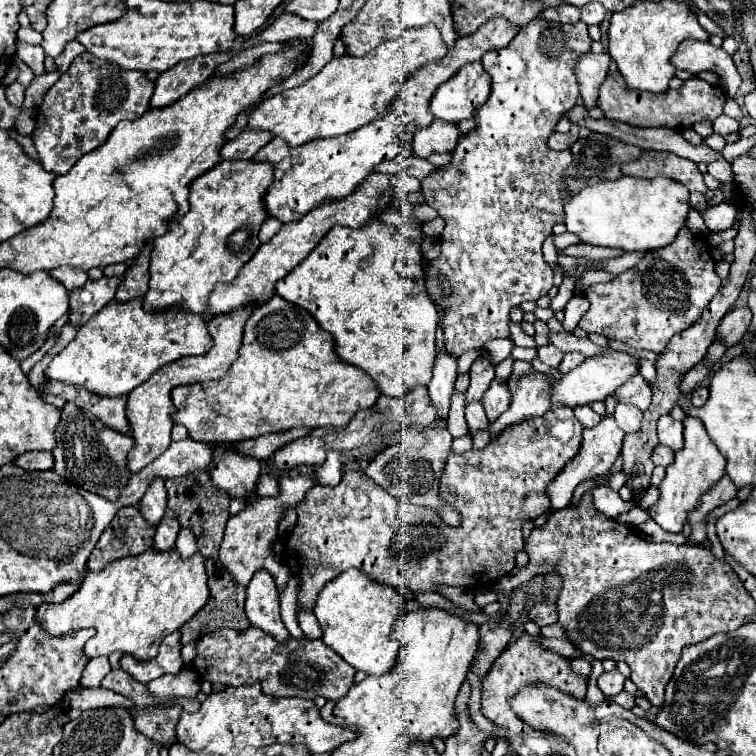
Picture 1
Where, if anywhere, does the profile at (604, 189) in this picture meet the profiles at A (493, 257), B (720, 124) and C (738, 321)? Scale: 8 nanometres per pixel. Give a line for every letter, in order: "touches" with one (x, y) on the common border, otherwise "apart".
A: touches (563, 210)
B: apart
C: apart

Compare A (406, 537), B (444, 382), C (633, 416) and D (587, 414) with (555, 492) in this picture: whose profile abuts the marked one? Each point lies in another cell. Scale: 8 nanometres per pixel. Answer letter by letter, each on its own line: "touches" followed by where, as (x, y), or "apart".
A: touches (562, 469)
B: apart
C: touches (617, 424)
D: touches (594, 425)

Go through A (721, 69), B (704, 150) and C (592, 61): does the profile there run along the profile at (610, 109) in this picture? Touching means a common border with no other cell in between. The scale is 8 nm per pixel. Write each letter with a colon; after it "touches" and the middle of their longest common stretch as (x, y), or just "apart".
A: touches (724, 91)
B: touches (641, 127)
C: touches (599, 88)

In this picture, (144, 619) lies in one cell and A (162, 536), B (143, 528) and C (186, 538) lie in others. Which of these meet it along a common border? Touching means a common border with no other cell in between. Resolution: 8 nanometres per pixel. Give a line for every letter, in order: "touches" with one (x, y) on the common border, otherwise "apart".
A: touches (162, 551)
B: touches (118, 559)
C: touches (182, 557)

